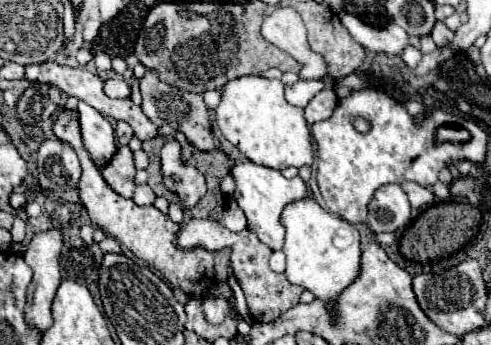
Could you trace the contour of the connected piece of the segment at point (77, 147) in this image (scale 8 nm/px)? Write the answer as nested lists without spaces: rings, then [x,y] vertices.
[[[60,109],[58,115],[54,117],[52,131],[60,141],[68,143],[80,159],[82,175],[78,181],[78,193],[80,193],[80,199],[82,199],[86,211],[88,211],[90,221],[96,227],[100,227],[104,233],[114,237],[120,245],[130,249],[138,259],[142,259],[148,265],[152,265],[154,269],[158,269],[162,273],[162,277],[168,279],[168,283],[172,287],[180,289],[182,293],[186,293],[190,297],[202,297],[202,311],[204,311],[204,317],[208,323],[212,323],[212,325],[222,323],[230,313],[230,303],[224,297],[210,297],[210,285],[214,285],[214,257],[212,257],[212,253],[206,249],[184,249],[182,251],[176,245],[176,237],[180,231],[178,223],[174,223],[166,213],[158,211],[154,205],[138,207],[132,199],[126,199],[108,187],[108,183],[102,179],[98,167],[94,165],[94,161],[86,153],[86,147],[82,145],[78,111]]]

